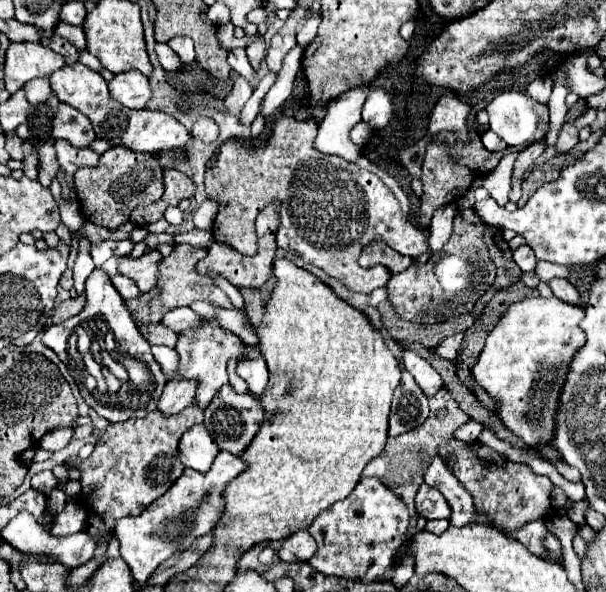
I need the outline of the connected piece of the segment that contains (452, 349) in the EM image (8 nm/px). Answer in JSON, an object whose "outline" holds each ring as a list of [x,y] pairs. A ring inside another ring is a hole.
{"outline":[[[464,332],[446,338],[446,340],[436,348],[436,354],[442,356],[442,358],[446,358],[446,360],[454,360],[454,358],[458,356],[458,350],[460,350],[462,340],[464,340]]]}

